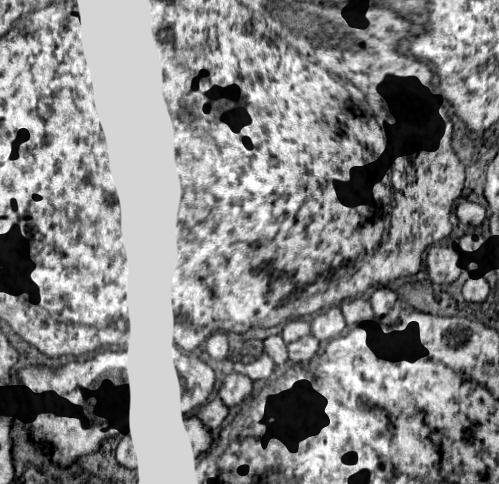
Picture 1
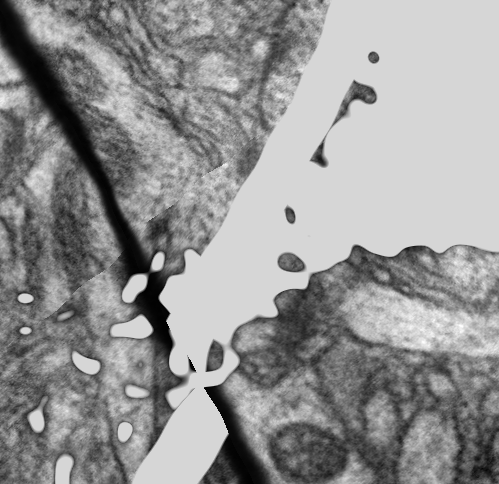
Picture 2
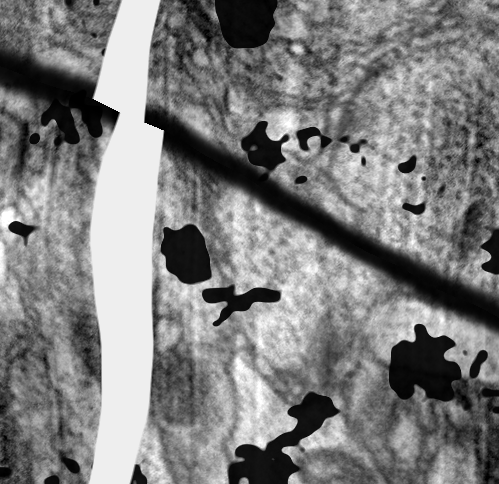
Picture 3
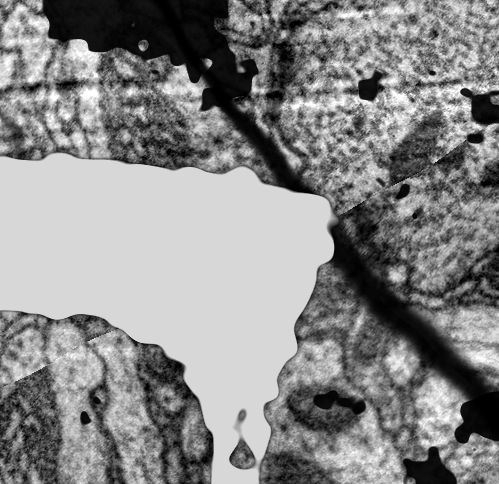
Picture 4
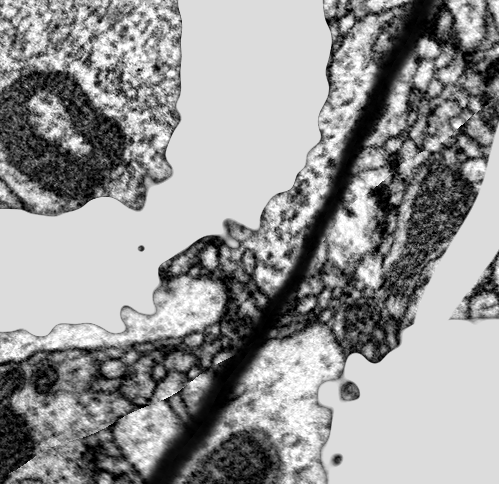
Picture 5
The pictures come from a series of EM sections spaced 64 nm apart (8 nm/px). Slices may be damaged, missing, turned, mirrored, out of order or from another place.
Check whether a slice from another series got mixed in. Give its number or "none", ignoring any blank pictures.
1

